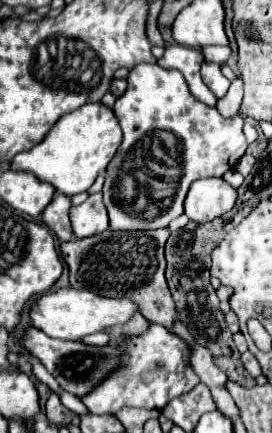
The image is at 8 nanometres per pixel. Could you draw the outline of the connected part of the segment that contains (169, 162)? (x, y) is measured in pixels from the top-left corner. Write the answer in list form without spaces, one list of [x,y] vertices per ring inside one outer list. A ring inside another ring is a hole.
[[[138,64],[136,68],[132,68],[128,76],[128,90],[116,100],[112,110],[124,132],[122,144],[106,168],[106,182],[102,188],[112,230],[166,228],[170,220],[182,214],[184,196],[194,180],[208,176],[224,176],[224,172],[234,168],[234,164],[244,156],[248,148],[246,138],[242,134],[242,114],[232,118],[220,116],[216,108],[202,104],[198,98],[190,94],[188,84],[184,76],[180,76],[180,72],[160,68],[158,64]],[[134,150],[162,150],[154,152],[154,156],[146,160],[146,168],[156,178],[178,178],[174,198],[168,206],[158,206],[158,212],[136,214],[134,206],[130,206],[134,198],[124,200],[122,196],[118,196],[118,180],[124,172],[122,164],[130,164],[130,154]]]

